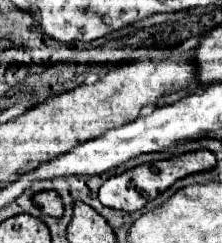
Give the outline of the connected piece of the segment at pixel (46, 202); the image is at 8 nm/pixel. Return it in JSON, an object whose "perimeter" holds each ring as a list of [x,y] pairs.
{"perimeter":[[[40,191],[32,195],[32,201],[36,203],[36,207],[40,207],[40,211],[44,215],[50,217],[62,217],[62,201],[58,197],[56,191]]]}

